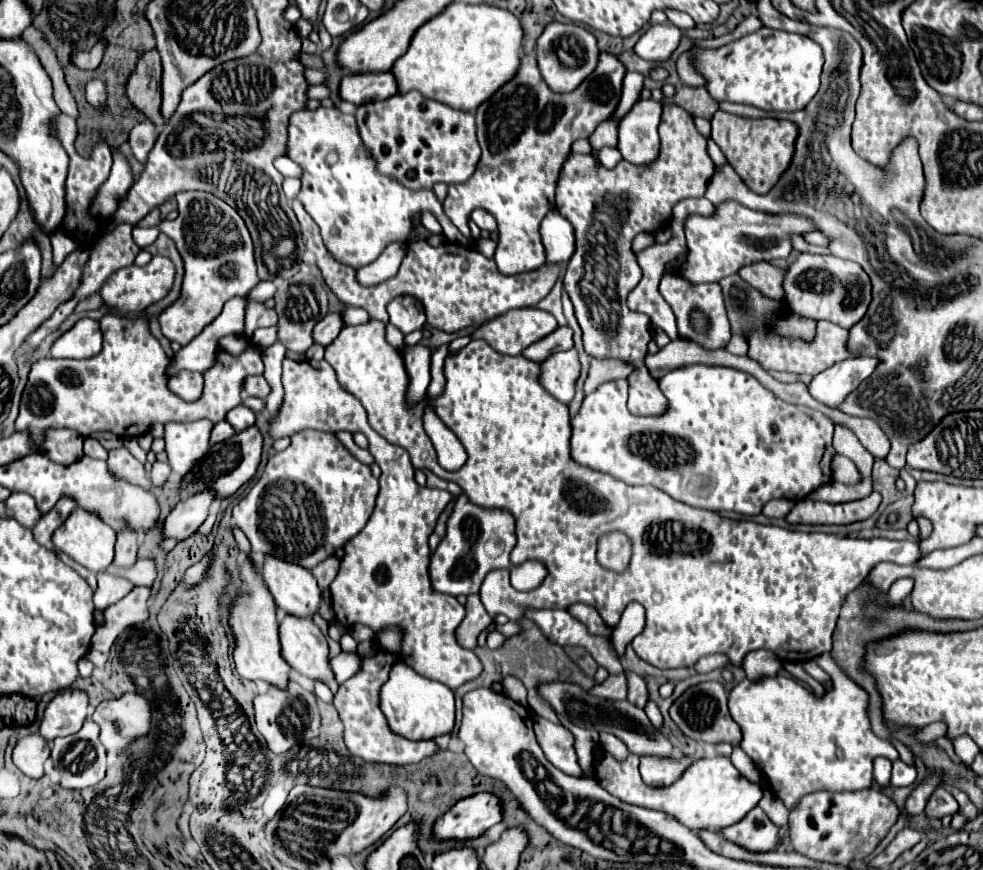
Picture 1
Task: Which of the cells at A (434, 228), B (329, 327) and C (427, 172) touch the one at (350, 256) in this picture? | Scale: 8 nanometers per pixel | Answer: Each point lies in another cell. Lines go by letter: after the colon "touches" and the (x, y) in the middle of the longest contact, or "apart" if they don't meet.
A: touches (436, 219)
B: apart
C: touches (381, 173)

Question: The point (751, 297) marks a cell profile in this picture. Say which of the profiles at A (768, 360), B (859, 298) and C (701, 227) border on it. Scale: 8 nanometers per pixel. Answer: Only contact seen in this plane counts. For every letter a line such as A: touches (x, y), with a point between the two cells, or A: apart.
A: touches (785, 337)
B: touches (798, 313)
C: touches (728, 275)

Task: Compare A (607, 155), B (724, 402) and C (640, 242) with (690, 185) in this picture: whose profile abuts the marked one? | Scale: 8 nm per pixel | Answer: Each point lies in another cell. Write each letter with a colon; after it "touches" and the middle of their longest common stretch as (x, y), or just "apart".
A: touches (607, 167)
B: touches (646, 415)
C: touches (633, 239)

